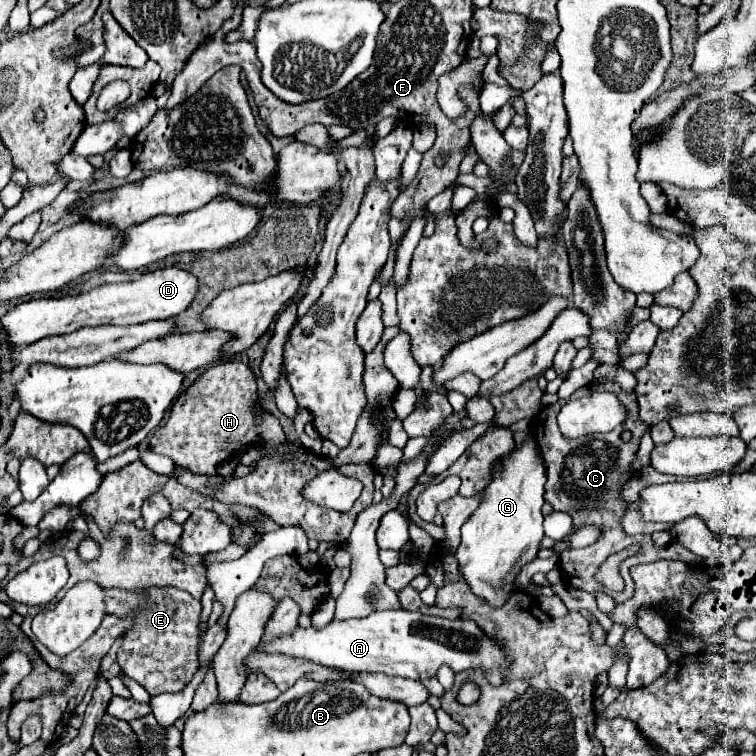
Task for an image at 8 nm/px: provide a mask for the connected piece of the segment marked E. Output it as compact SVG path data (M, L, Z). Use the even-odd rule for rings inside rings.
M109 589L107 593L111 613L131 613L139 609L135 625L125 633L117 653L121 671L145 687L149 695L183 691L199 667L197 643L201 603L181 589L149 589L143 593Z

